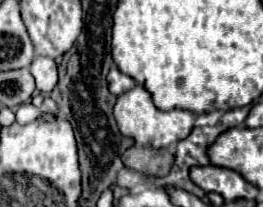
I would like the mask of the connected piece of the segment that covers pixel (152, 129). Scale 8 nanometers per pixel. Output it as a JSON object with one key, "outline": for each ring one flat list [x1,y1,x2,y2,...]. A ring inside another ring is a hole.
{"outline":[[135,85,127,93,119,95,115,109,113,109,113,115,115,115,115,121,125,137,131,137,139,145,149,145,155,149,169,147,173,143,185,139,195,125,195,115,191,111,183,111,183,109,161,111,161,109,157,109,151,101,151,95,143,89,143,85]]}

